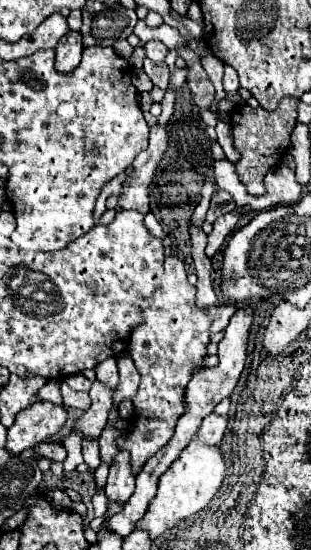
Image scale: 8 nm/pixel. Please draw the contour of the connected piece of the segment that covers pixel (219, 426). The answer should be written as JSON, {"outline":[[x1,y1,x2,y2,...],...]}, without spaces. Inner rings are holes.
{"outline":[[208,415,206,419,202,419,202,427,198,429,198,439,202,439,204,443,210,445,218,445,222,441,222,435,226,431,226,415]]}

